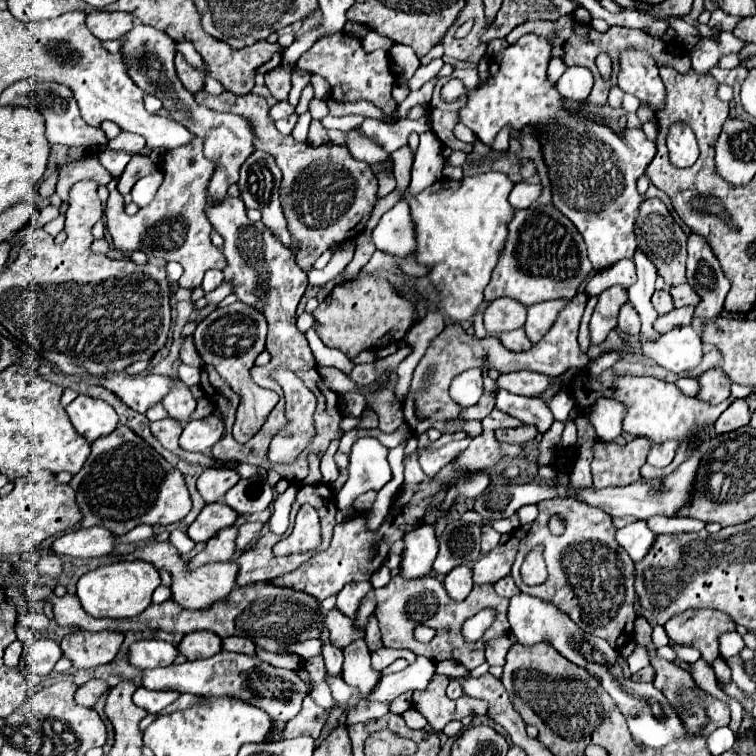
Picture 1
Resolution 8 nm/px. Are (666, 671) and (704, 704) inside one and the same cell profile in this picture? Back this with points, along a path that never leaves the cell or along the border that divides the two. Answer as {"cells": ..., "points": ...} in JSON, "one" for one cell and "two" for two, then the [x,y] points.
{"cells":"one","points":[[682,689]]}

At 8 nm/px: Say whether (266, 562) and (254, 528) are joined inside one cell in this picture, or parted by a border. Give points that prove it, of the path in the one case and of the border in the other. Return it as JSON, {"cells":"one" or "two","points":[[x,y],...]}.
{"cells":"two","points":[[235,560],[238,559],[245,552],[245,549],[249,548],[255,541],[257,541],[257,539],[260,539],[261,537]]}

